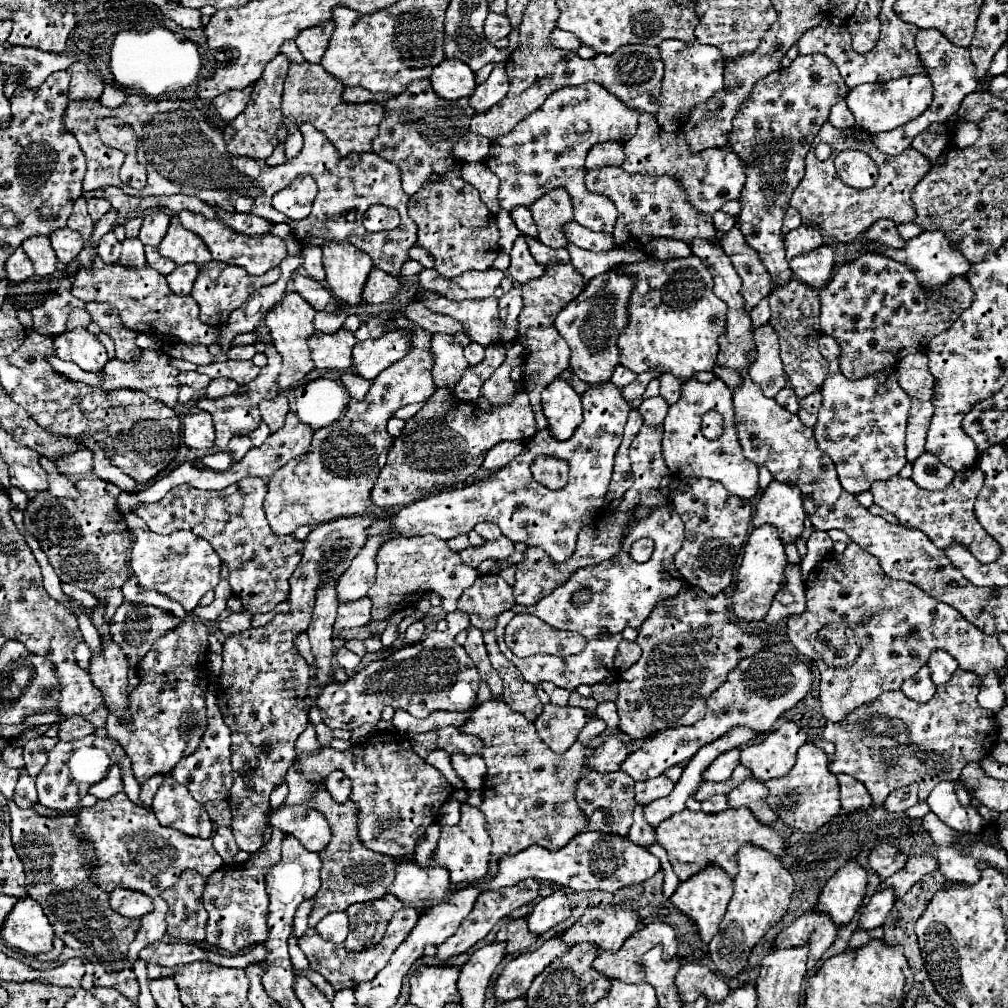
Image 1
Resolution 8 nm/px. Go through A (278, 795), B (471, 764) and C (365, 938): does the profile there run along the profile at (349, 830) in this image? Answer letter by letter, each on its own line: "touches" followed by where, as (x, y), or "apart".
A: touches (287, 793)
B: apart
C: touches (379, 898)

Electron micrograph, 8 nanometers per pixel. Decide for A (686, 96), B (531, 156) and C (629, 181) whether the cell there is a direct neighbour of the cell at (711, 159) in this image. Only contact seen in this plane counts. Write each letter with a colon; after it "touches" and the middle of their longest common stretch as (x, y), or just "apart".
A: touches (663, 129)
B: touches (636, 128)
C: touches (677, 184)

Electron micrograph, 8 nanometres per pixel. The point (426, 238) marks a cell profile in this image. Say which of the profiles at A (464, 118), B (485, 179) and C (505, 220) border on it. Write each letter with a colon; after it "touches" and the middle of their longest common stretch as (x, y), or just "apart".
A: touches (419, 187)
B: touches (476, 189)
C: touches (498, 231)

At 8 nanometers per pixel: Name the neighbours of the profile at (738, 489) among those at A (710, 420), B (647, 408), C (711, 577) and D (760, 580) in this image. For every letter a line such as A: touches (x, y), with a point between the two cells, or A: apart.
A: touches (722, 425)
B: touches (666, 416)
C: touches (720, 483)
D: apart

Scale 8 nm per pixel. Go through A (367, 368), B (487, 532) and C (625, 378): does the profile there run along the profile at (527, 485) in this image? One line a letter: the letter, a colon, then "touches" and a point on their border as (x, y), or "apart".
A: apart
B: touches (492, 523)
C: touches (614, 384)

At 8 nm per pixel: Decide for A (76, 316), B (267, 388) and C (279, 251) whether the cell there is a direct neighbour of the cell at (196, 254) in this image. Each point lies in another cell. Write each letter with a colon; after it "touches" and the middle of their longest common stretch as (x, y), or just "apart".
A: apart
B: apart
C: touches (197, 234)

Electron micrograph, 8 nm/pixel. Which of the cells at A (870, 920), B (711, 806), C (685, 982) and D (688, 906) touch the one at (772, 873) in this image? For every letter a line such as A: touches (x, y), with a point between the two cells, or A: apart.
A: apart
B: apart
C: touches (715, 971)
D: touches (724, 912)

